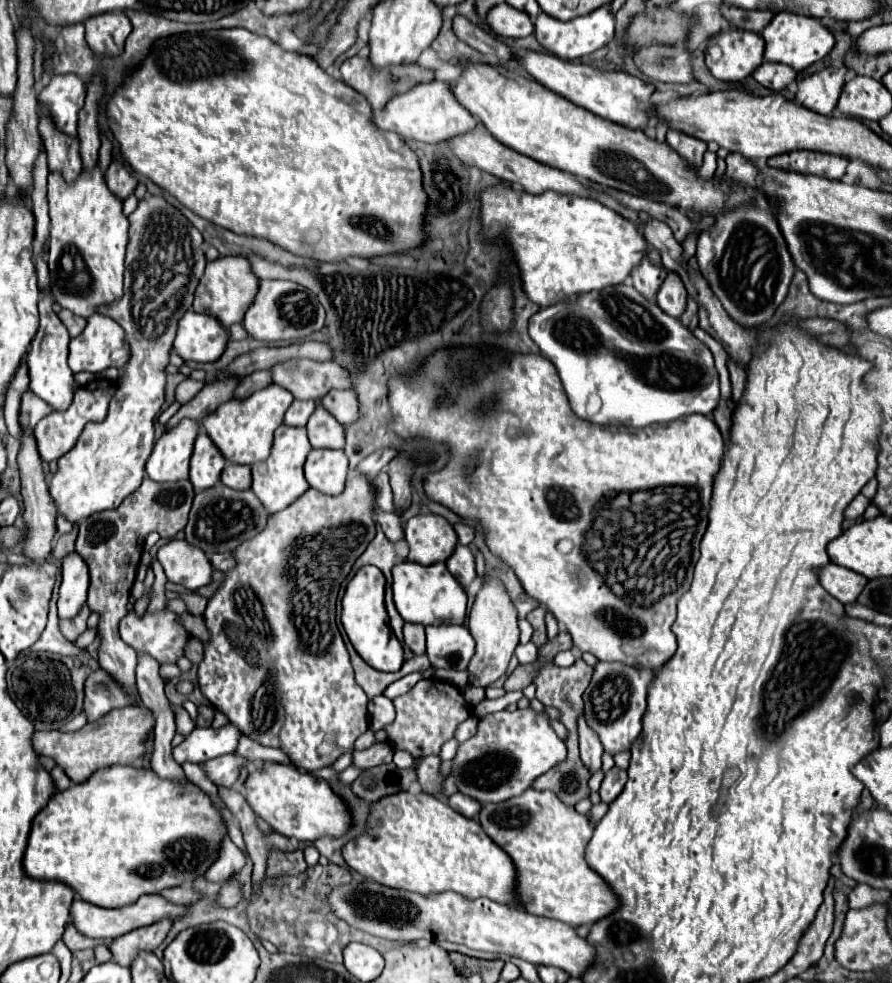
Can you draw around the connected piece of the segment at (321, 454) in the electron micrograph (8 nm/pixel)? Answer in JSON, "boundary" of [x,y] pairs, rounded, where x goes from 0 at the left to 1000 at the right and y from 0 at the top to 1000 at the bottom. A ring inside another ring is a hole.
{"boundary":[[[349,458],[342,470],[342,486],[349,496],[378,505],[387,496],[389,464],[385,458]]]}

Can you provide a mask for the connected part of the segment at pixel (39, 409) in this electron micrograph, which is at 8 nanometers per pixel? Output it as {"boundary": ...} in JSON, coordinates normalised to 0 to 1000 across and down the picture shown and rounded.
{"boundary":[[[30,397],[24,405],[24,419],[21,419],[21,427],[26,433],[30,435],[39,435],[39,431],[50,425],[53,421],[57,421],[59,415],[55,411],[50,411],[48,407],[44,407],[35,397]]]}

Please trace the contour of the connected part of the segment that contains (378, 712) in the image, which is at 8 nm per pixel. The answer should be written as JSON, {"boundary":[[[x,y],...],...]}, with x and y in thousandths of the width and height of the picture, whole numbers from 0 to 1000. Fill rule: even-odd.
{"boundary":[[[420,708],[418,712],[414,712],[414,728],[416,728],[416,743],[427,743],[432,741],[436,734],[443,732],[443,720],[441,714],[434,708]]]}

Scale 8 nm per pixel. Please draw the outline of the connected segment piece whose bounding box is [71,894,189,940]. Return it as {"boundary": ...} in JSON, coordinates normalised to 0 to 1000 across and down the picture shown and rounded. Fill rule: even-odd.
{"boundary":[[[165,909],[158,911],[154,918],[138,922],[138,924],[129,924],[129,926],[120,926],[120,924],[111,924],[107,920],[100,920],[95,916],[82,916],[80,920],[80,936],[86,942],[86,946],[100,954],[131,954],[142,950],[145,946],[158,944],[158,942],[167,942],[176,936],[198,936],[205,934],[210,930],[212,922],[205,920],[189,920],[189,916],[185,916],[180,909]]]}

